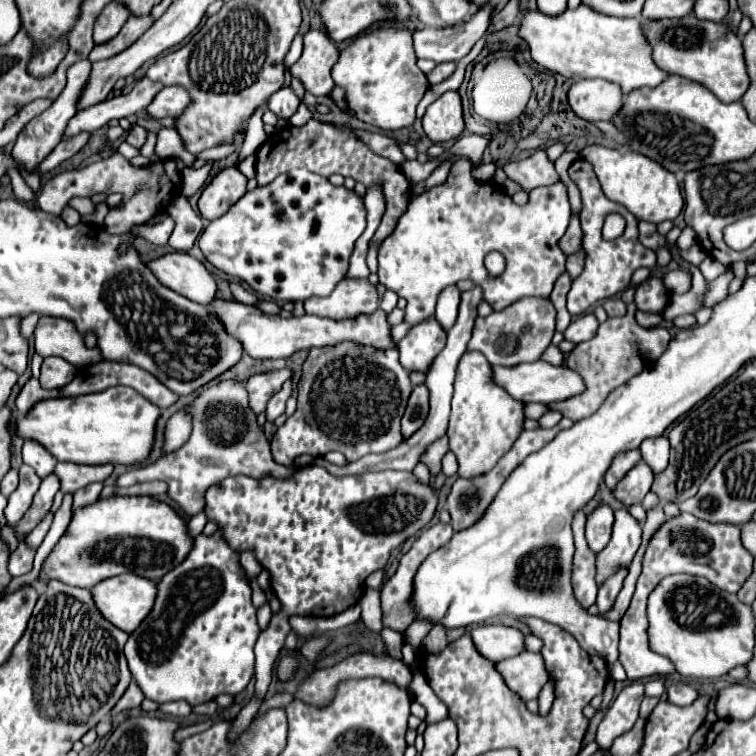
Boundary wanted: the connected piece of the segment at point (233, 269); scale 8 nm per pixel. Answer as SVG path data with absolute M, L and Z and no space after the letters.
M299 168L299 170L291 170L287 174L281 174L277 176L271 184L267 186L259 186L251 192L247 192L237 204L233 204L233 208L223 214L221 218L209 222L209 226L203 230L203 234L199 236L199 248L203 252L203 256L221 272L233 276L233 278L239 278L243 282L247 282L255 292L259 292L261 296L265 298L271 298L271 300L283 300L283 302L297 302L297 300L307 300L311 296L327 296L331 294L331 290L335 288L337 282L343 280L345 272L347 272L347 266L349 266L349 256L353 252L353 244L355 240L363 234L365 230L365 206L363 206L363 200L353 192L353 190L347 190L345 186L333 186L327 178L321 178L317 174L311 174L309 170L305 168Z

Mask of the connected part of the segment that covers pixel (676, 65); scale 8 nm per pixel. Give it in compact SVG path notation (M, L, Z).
M687 14L685 18L665 18L665 22L649 20L643 24L643 34L651 46L653 62L657 62L661 70L699 82L721 102L737 102L749 88L741 40L725 24L699 20L695 14Z

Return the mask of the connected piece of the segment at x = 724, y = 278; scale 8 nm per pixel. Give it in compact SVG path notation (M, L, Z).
M727 270L727 274L721 274L717 280L713 280L713 282L709 283L707 292L703 294L701 306L703 306L703 308L713 308L715 304L719 304L719 302L727 296L727 286L729 286L731 280L733 280L733 272Z

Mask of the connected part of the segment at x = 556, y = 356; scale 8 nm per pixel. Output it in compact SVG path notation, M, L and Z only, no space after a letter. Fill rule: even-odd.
M551 344L551 346L543 352L541 360L543 360L543 362L549 362L549 364L555 364L555 366L561 366L561 364L563 364L563 360L565 360L565 356L561 354L561 350L559 350L557 346L553 346L553 344Z

